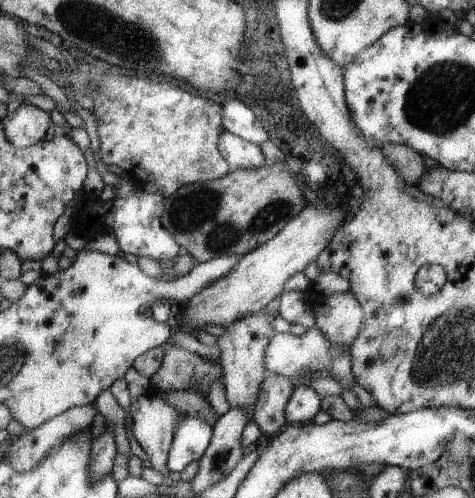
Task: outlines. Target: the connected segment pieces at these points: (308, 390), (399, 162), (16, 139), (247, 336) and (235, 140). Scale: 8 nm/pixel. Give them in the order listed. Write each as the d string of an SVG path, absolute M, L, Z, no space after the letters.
M308 384L295 388L285 409L288 424L303 425L312 422L321 410L321 399L321 395Z
M392 143L385 144L381 151L406 184L416 187L419 185L427 172L421 154L417 154L412 147Z
M25 103L9 113L2 121L7 137L21 149L44 139L46 131L52 124L49 112Z
M258 311L248 317L241 318L240 321L236 321L229 327L224 327L226 334L219 336L217 343L221 354L218 360L223 368L221 382L224 384L226 400L232 409L243 409L244 411L252 409L253 414L253 407L266 375L264 366L266 345L276 333L272 329L274 317L276 314L268 315L266 311Z
M223 130L219 146L221 154L228 160L232 170L260 169L266 165L260 145L250 144L250 141L233 135L231 132Z

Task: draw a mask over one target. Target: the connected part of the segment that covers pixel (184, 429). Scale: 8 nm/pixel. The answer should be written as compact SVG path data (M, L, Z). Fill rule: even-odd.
M182 414L175 431L172 448L169 450L168 465L172 472L182 472L190 462L201 460L209 448L213 426L198 417Z

